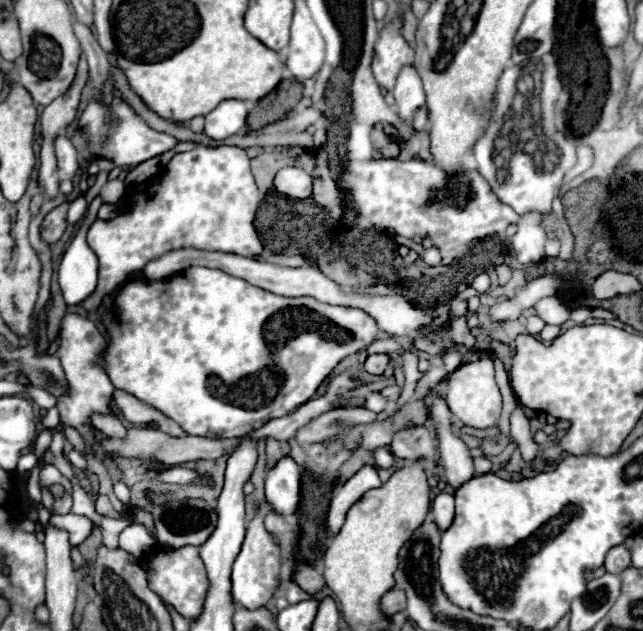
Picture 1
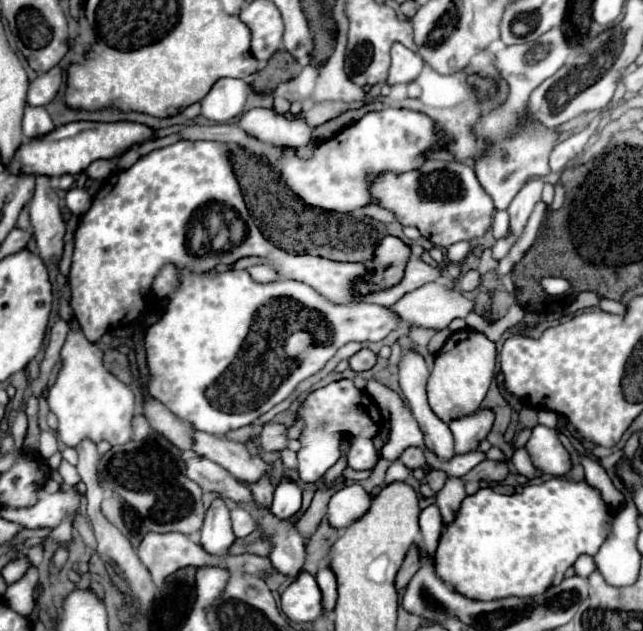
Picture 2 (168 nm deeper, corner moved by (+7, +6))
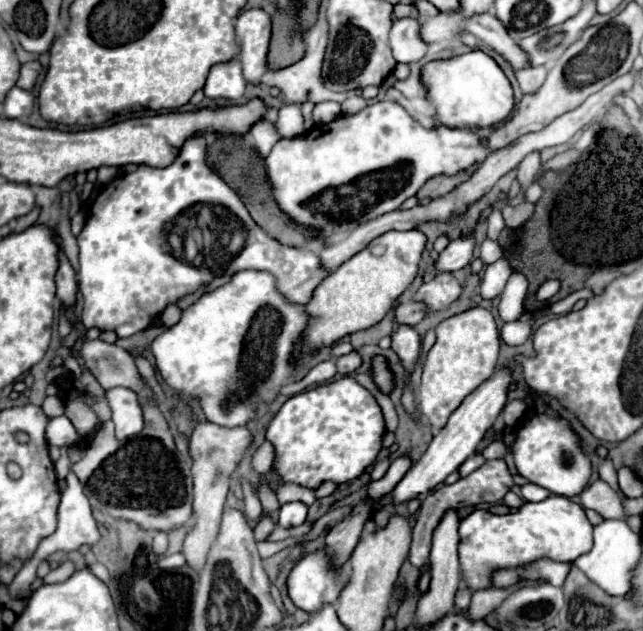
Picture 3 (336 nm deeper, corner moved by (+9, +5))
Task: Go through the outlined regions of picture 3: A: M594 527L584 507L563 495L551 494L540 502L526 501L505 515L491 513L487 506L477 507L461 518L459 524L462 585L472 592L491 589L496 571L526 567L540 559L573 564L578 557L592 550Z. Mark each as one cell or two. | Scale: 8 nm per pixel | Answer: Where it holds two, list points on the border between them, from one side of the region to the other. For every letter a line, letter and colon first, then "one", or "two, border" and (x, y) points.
A: one

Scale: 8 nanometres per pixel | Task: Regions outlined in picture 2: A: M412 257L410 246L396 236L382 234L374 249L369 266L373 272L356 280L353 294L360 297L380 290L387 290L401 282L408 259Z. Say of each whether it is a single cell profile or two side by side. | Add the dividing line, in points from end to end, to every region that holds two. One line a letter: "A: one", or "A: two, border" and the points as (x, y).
A: one

